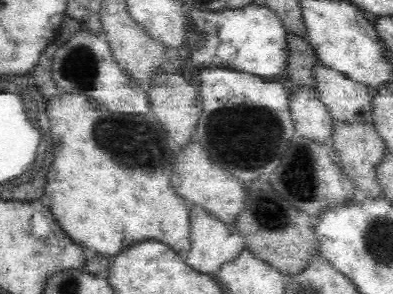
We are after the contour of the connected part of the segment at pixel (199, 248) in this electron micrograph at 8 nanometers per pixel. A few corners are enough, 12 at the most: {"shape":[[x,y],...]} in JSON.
{"shape":[[189,205],[183,257],[211,275],[246,249],[234,224]]}

